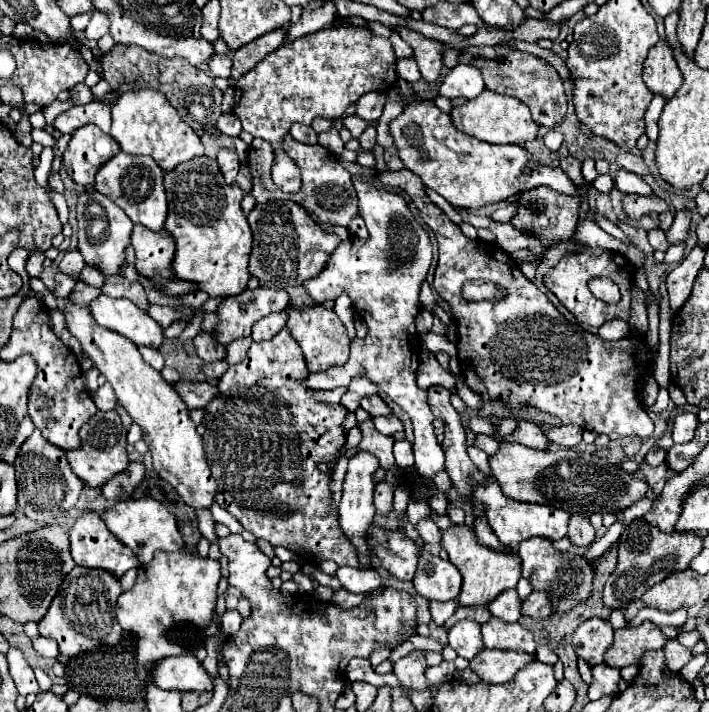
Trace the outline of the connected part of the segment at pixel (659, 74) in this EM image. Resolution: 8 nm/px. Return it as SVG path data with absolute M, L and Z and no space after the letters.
M666 38L658 40L656 46L648 50L648 56L644 60L644 74L642 74L646 86L654 94L662 94L666 98L672 98L676 90L682 84L680 68L674 60L672 46Z

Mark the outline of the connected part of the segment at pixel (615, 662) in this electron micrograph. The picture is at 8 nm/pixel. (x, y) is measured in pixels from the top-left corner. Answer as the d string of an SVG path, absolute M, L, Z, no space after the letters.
M644 620L636 628L624 626L614 630L614 644L608 648L604 662L612 668L636 664L646 650L658 650L666 644L666 640L668 638L662 634L662 630L650 620Z

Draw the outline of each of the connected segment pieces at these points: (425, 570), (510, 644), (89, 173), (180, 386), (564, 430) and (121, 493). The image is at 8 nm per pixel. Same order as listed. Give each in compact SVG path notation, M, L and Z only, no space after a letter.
M420 548L420 560L414 576L416 592L428 600L456 600L460 594L462 576L450 560L430 554Z
M490 618L488 624L482 626L482 638L486 648L498 648L498 650L516 650L534 654L536 642L528 630L524 630L518 622L508 624L498 618Z
M88 124L72 132L68 148L62 154L62 162L70 178L86 186L94 182L96 170L118 150L120 146L110 134L104 134L94 124Z
M180 380L174 388L188 408L206 408L208 402L212 402L218 392L218 386L212 386L208 382L198 382L198 380L196 382Z
M576 424L558 426L558 428L544 426L542 432L544 432L544 436L546 436L552 444L558 444L558 446L562 446L562 448L574 448L576 444L582 442L582 428L576 426Z
M130 462L128 470L114 476L112 480L108 480L102 486L102 494L106 500L122 500L132 496L132 492L136 490L136 486L142 482L144 478L144 464L140 462Z

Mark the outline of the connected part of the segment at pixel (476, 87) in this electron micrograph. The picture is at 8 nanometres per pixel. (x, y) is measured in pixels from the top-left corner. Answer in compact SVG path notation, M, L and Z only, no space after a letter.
M458 64L454 66L442 86L440 86L440 94L446 96L446 98L456 98L456 96L464 96L468 100L476 98L482 90L484 90L484 80L480 76L480 70L478 68L472 68L468 64Z

